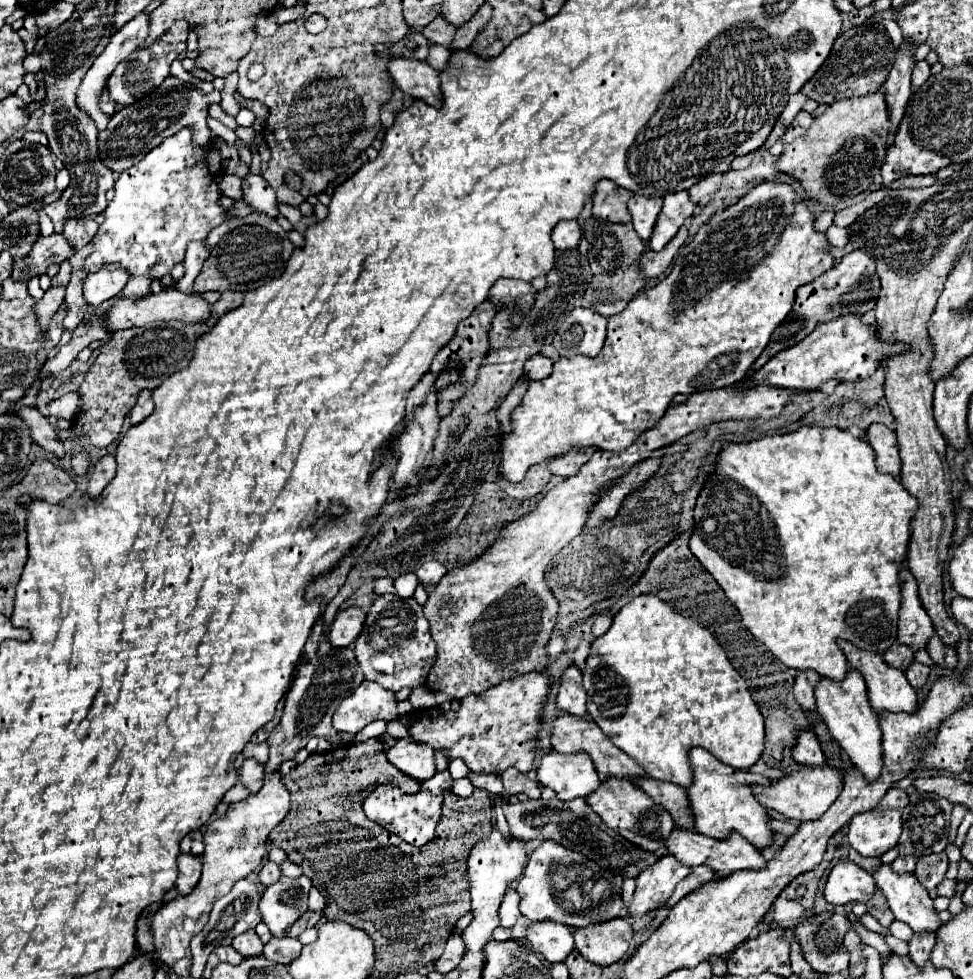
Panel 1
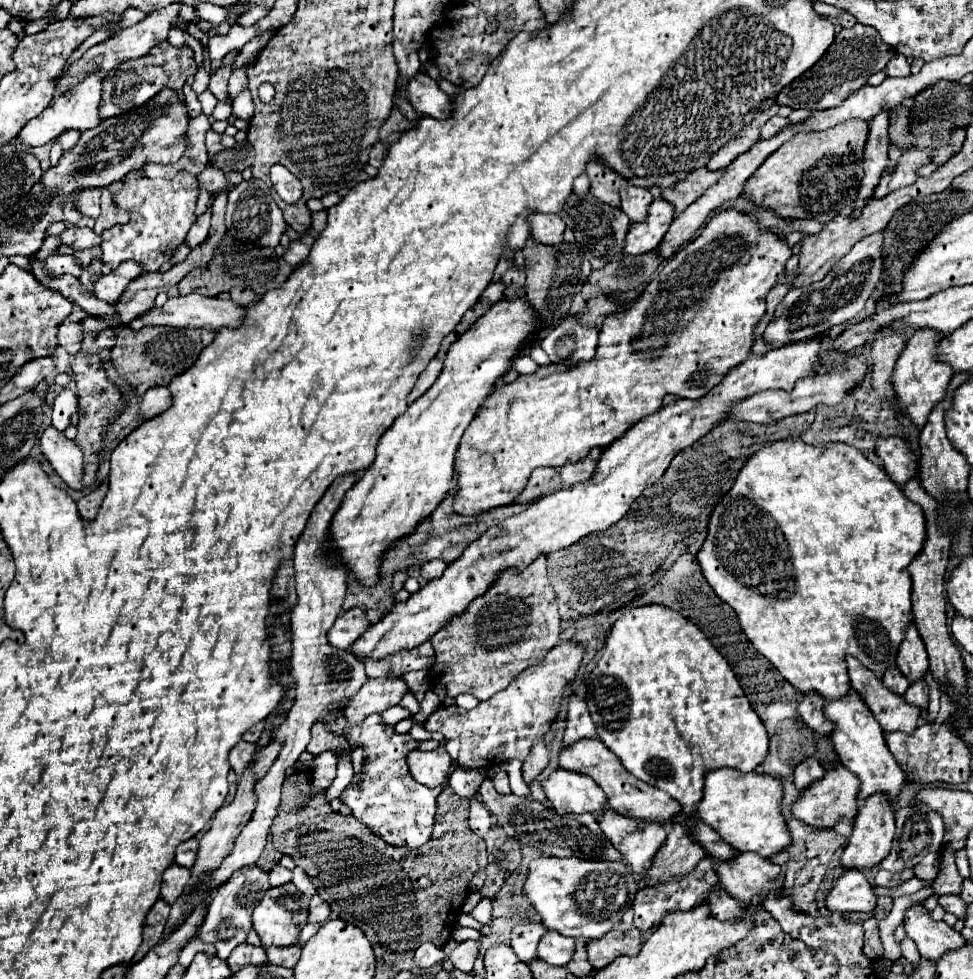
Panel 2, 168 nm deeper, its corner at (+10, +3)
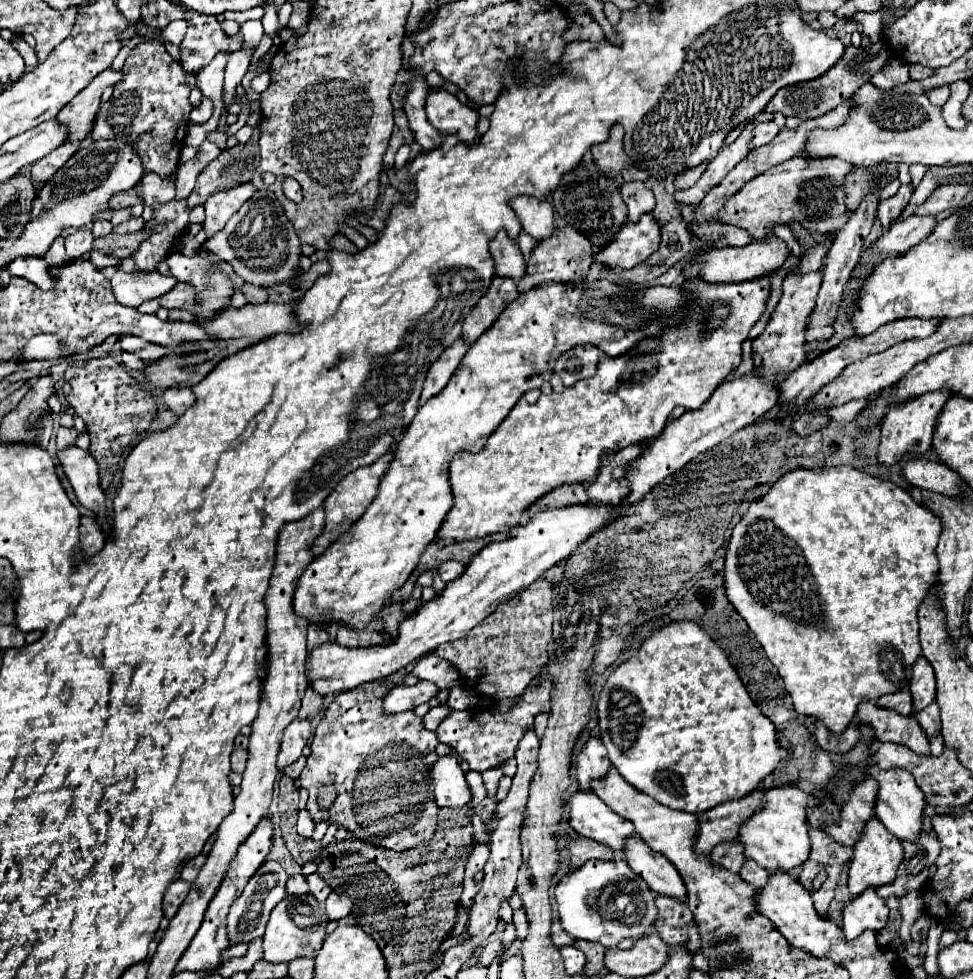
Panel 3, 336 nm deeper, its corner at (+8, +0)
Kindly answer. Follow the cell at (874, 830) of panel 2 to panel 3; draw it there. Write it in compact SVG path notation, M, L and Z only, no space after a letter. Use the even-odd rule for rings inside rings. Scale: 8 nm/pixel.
M868 819L864 825L864 831L860 833L858 843L854 845L854 855L850 861L850 871L848 871L848 891L850 895L860 895L864 887L880 887L886 883L892 883L896 879L896 867L902 859L902 843L898 837L888 833L888 829L876 819Z

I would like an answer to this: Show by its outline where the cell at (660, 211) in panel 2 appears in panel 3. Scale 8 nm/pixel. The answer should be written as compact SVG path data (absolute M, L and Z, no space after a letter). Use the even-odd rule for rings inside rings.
M644 213L636 223L624 223L616 239L598 253L598 261L620 269L636 267L656 251L660 235L658 219L652 213Z

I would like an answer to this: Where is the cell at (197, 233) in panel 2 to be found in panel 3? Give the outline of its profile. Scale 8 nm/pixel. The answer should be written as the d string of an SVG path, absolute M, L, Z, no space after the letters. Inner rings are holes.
M246 183L246 185L218 191L212 197L208 197L208 201L204 203L204 209L206 209L204 233L206 233L206 237L220 231L226 225L226 221L230 219L230 215L236 213L236 207L240 207L244 201L248 201L254 195L254 191L256 191L254 185Z

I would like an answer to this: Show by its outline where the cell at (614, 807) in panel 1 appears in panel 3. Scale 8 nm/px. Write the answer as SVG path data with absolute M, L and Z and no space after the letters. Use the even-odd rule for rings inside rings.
M638 835L626 839L624 857L632 871L640 875L652 891L684 901L684 883L676 867L664 859L664 855L652 851Z

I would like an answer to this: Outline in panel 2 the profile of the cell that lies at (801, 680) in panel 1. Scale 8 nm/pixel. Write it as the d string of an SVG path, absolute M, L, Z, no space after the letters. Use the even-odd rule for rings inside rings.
M806 694L802 696L802 702L798 704L798 712L802 720L818 734L830 736L834 732L834 724L824 716L824 704L826 700L818 694Z

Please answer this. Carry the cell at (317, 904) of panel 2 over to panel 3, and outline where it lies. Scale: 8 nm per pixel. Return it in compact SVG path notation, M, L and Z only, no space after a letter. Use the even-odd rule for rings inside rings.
M330 893L324 903L326 903L326 915L330 921L338 921L338 919L350 915L352 905L354 905L350 897L338 895L338 893Z

